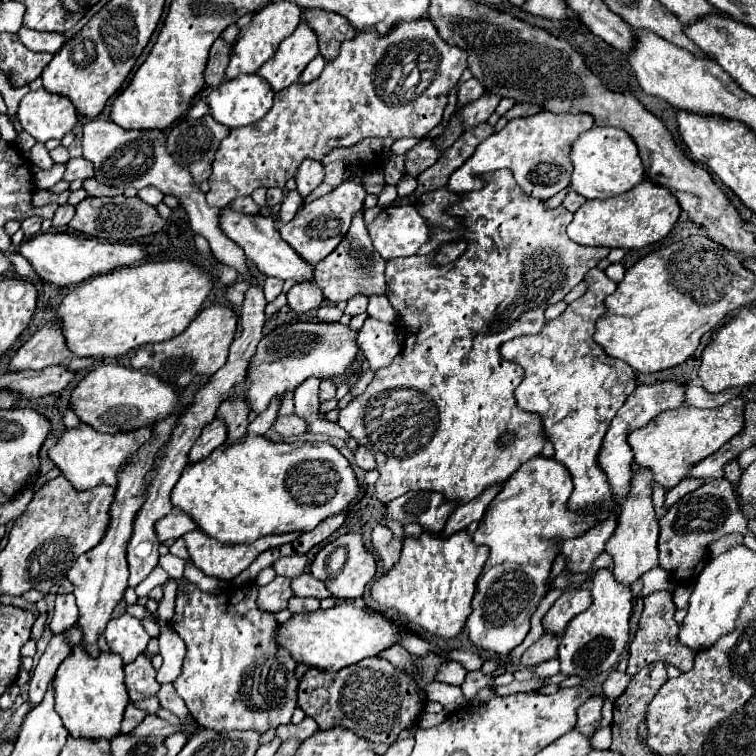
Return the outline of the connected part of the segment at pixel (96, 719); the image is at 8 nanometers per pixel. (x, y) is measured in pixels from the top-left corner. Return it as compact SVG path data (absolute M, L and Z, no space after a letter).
M73 645L71 653L61 661L55 679L55 711L61 715L63 725L71 735L85 737L113 737L119 735L123 711L129 703L127 689L123 685L123 661L117 653L99 651L99 657L81 653L83 645Z

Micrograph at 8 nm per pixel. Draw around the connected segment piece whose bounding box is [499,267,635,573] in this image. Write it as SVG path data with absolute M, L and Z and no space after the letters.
M597 267L587 271L585 283L587 291L569 303L557 319L547 321L541 333L515 337L505 341L499 349L503 359L521 365L525 371L521 385L515 389L519 409L541 415L543 431L555 447L555 459L563 463L573 477L575 489L567 509L581 511L609 507L609 517L595 527L579 537L559 541L559 553L565 557L565 569L569 573L589 573L595 559L605 549L605 541L617 527L617 515L611 511L615 505L611 485L597 459L611 419L635 389L635 371L627 363L609 357L591 337L597 317L605 313L603 301L615 291L617 283Z

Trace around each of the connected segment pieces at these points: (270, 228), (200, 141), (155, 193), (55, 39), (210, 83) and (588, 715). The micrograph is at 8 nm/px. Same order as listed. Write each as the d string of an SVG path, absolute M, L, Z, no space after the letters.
M221 209L221 229L231 237L237 245L243 247L247 259L251 259L261 273L267 277L277 277L277 279L293 279L293 281L309 281L313 277L313 265L307 265L281 237L279 231L275 229L275 223L271 217L263 215L245 215L245 213L235 213L231 209Z
M209 113L203 115L201 119L181 119L169 131L167 151L171 153L171 157L175 157L175 161L179 161L179 165L183 165L183 167L189 169L193 181L199 185L199 183L203 183L203 181L209 179L209 175L211 175L211 163L215 159L219 143L227 135L229 135L229 129L225 125L219 125Z
M143 187L139 193L137 193L145 203L149 203L149 205L159 205L161 201L163 201L163 193L159 193L159 189L155 189L155 187Z
M21 27L17 35L23 41L23 45L33 49L33 51L57 53L61 49L61 45L65 43L65 37L61 33L41 33L41 31L33 31L33 29Z
M217 39L211 47L211 53L209 53L209 61L207 61L207 67L205 67L205 85L207 87L217 87L223 77L225 77L225 69L229 65L229 51L231 47L227 43L223 43L221 39Z
M591 697L585 705L581 705L577 709L577 725L579 733L583 733L587 739L593 737L595 729L601 723L601 705L603 705L603 697Z

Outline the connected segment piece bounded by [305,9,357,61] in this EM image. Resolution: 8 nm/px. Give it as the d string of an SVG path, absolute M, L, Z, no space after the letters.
M307 9L305 17L311 29L315 29L319 37L319 51L325 61L333 61L339 55L341 43L347 39L353 39L357 33L345 17L329 11Z

